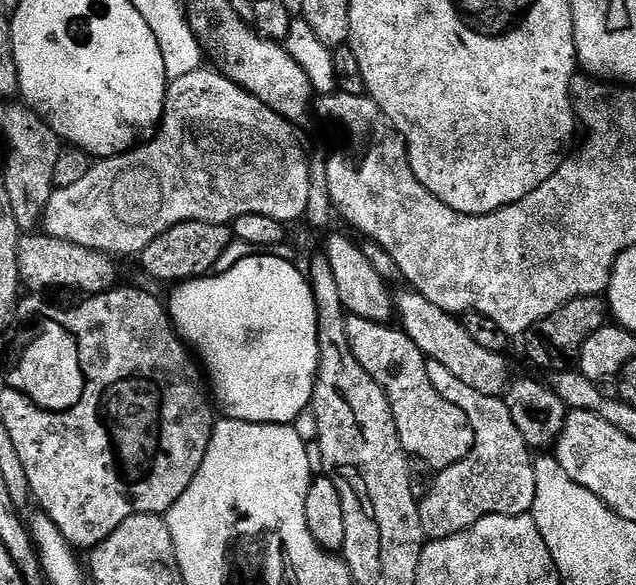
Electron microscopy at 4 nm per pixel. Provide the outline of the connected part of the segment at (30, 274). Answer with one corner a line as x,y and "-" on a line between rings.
27,232
17,244
17,268
20,272
20,280
24,287
31,292
43,292
39,290
80,290
80,295
94,296
103,294
106,290
114,290
119,278
119,266
110,254
102,254
100,250
81,248
81,244
73,244
69,240
50,238
45,232

